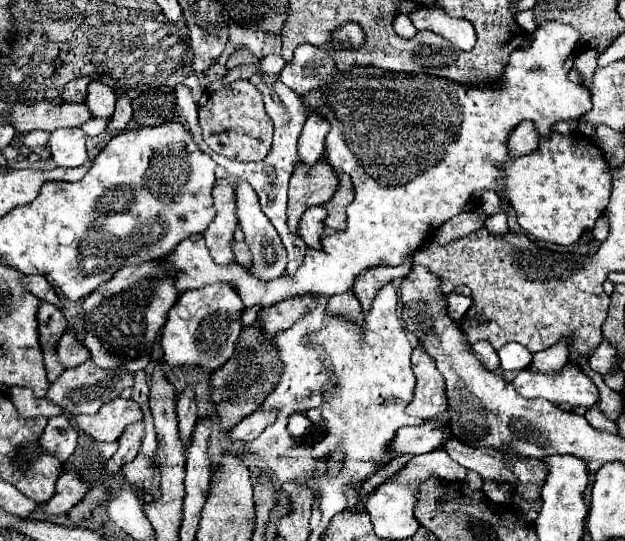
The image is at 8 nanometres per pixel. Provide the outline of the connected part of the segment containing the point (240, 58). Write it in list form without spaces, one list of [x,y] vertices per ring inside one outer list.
[[[240,50],[240,52],[236,52],[236,54],[228,60],[226,68],[234,68],[234,66],[240,66],[240,64],[260,64],[260,60],[258,60],[252,52]]]

